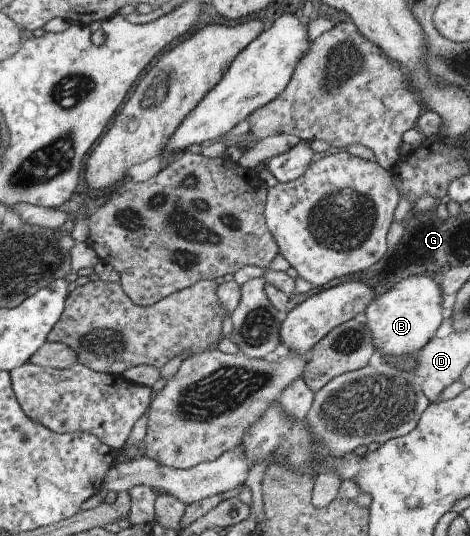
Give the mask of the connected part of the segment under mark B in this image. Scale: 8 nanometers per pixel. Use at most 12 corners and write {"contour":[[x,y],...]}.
{"contour":[[410,276],[368,305],[382,358],[415,354],[442,322],[438,279]]}

